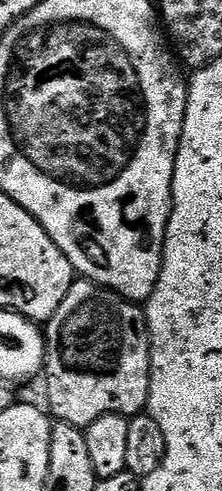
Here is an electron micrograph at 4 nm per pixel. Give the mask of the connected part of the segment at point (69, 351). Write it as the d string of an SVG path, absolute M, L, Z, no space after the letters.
M88 279L74 280L73 286L67 291L67 299L59 303L59 311L44 326L45 334L45 367L44 376L49 376L45 381L45 393L49 396L47 409L57 421L62 421L68 425L74 425L85 430L88 425L95 423L103 415L119 415L120 417L136 418L136 413L144 414L149 403L149 368L151 359L149 358L149 325L145 322L145 310L136 301L128 301L126 297L120 297L112 289L104 289L101 285L96 285L94 281Z

